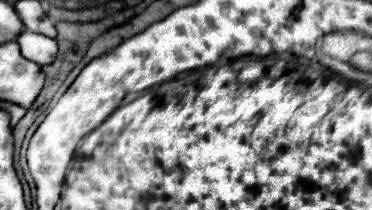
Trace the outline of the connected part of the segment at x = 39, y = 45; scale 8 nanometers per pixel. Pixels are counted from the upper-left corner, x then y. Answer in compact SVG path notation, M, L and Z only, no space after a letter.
M28 30L20 32L16 42L20 44L22 56L40 66L52 64L52 60L56 58L56 52L58 52L58 44L54 38L48 38L44 34L36 34L36 32L28 32Z

